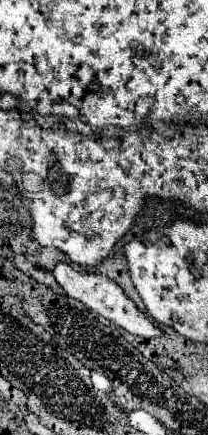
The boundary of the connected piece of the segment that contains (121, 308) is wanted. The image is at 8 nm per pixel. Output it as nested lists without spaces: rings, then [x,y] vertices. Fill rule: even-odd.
[[[57,262],[55,270],[53,270],[53,276],[55,276],[55,280],[61,284],[61,288],[65,290],[67,296],[73,296],[73,298],[81,300],[87,308],[91,308],[93,312],[105,316],[107,320],[115,322],[117,326],[125,328],[127,332],[131,332],[131,334],[140,336],[141,338],[154,338],[163,334],[163,332],[137,308],[137,304],[135,304],[131,298],[127,298],[127,294],[123,292],[123,288],[121,288],[115,280],[107,278],[105,274],[87,274],[87,272],[73,270],[73,266],[69,266],[69,264],[65,264],[65,262]]]

